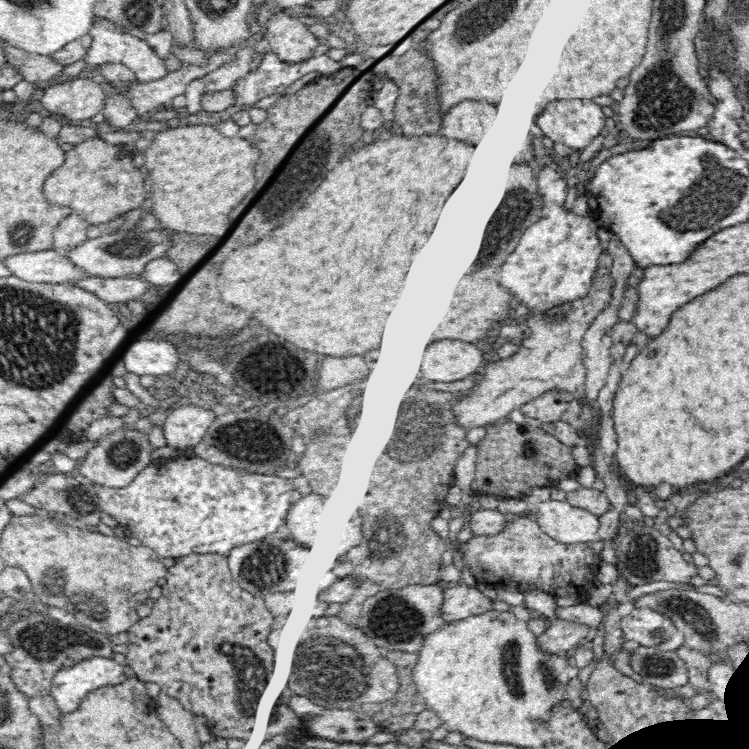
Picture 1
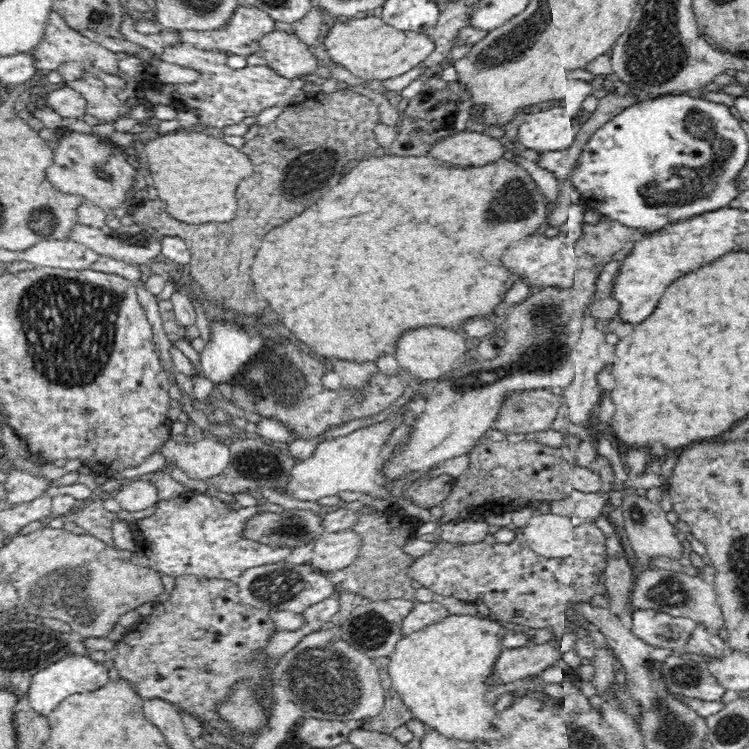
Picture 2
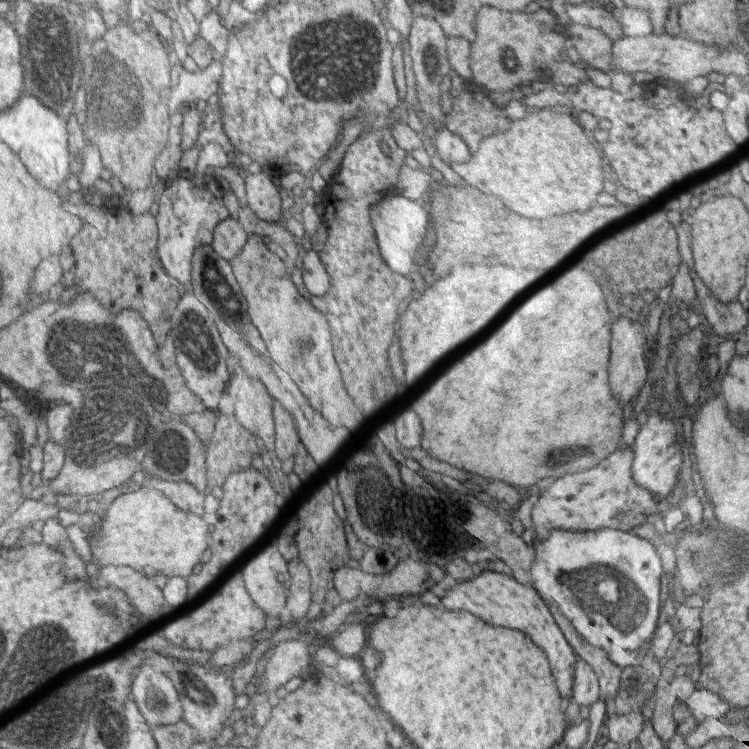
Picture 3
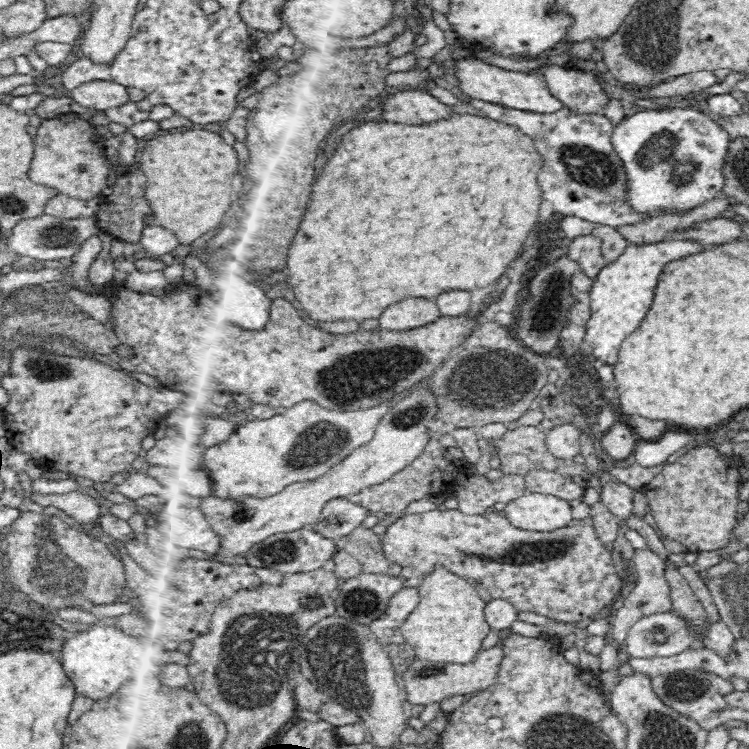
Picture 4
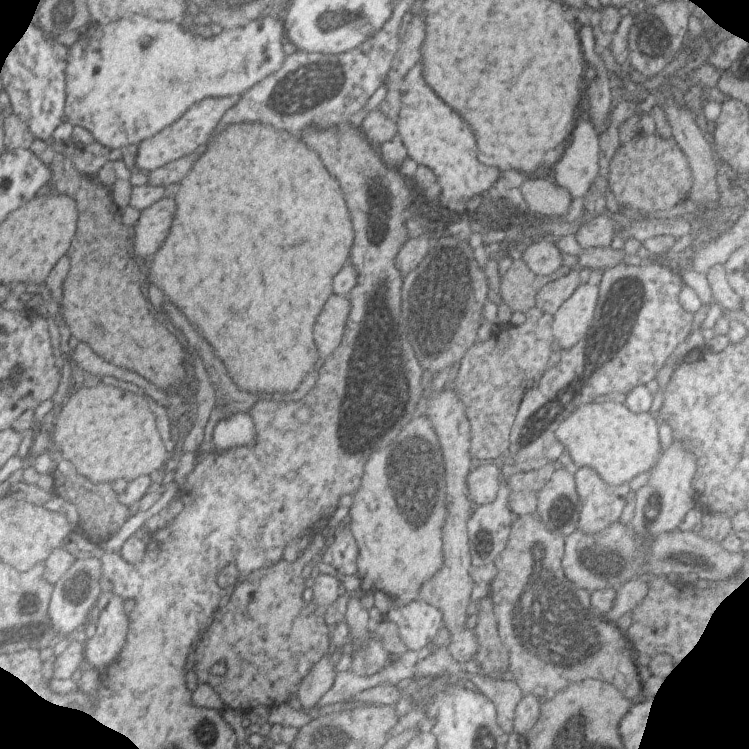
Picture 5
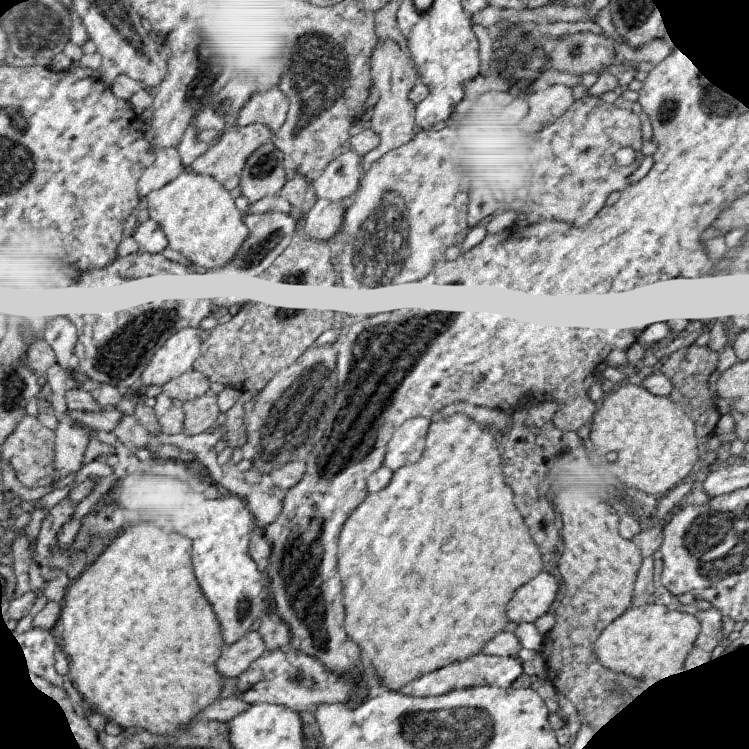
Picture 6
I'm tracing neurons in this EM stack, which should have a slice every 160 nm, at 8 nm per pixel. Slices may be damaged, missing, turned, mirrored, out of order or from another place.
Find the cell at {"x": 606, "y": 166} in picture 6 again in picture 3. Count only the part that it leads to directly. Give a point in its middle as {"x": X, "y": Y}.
{"x": 327, "y": 43}

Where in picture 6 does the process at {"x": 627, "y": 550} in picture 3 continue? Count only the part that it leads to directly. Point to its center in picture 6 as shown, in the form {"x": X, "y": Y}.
{"x": 265, "y": 737}

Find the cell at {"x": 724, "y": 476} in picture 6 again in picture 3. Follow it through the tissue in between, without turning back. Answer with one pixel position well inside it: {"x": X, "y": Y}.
{"x": 592, "y": 45}

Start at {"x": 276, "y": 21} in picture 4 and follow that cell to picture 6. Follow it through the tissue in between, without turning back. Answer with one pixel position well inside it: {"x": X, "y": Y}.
{"x": 709, "y": 620}

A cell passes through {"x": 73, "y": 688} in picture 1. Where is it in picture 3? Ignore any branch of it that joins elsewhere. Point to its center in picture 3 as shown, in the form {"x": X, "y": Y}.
{"x": 40, "y": 141}

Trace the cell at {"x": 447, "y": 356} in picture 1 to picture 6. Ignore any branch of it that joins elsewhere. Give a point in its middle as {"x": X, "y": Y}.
{"x": 405, "y": 443}

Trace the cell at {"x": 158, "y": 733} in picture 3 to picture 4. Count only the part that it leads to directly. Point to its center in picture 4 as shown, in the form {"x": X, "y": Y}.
{"x": 684, "y": 602}

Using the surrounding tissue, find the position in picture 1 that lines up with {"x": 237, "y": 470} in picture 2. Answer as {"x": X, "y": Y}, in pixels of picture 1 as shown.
{"x": 209, "y": 438}

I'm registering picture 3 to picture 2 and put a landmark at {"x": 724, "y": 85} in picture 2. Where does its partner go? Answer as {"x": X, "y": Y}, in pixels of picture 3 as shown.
{"x": 672, "y": 627}

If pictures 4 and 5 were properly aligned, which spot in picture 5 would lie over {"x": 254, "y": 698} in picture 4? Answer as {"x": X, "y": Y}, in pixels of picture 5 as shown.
{"x": 598, "y": 647}

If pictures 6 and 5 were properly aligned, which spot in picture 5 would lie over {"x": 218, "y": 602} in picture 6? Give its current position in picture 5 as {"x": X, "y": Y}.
{"x": 433, "y": 116}

